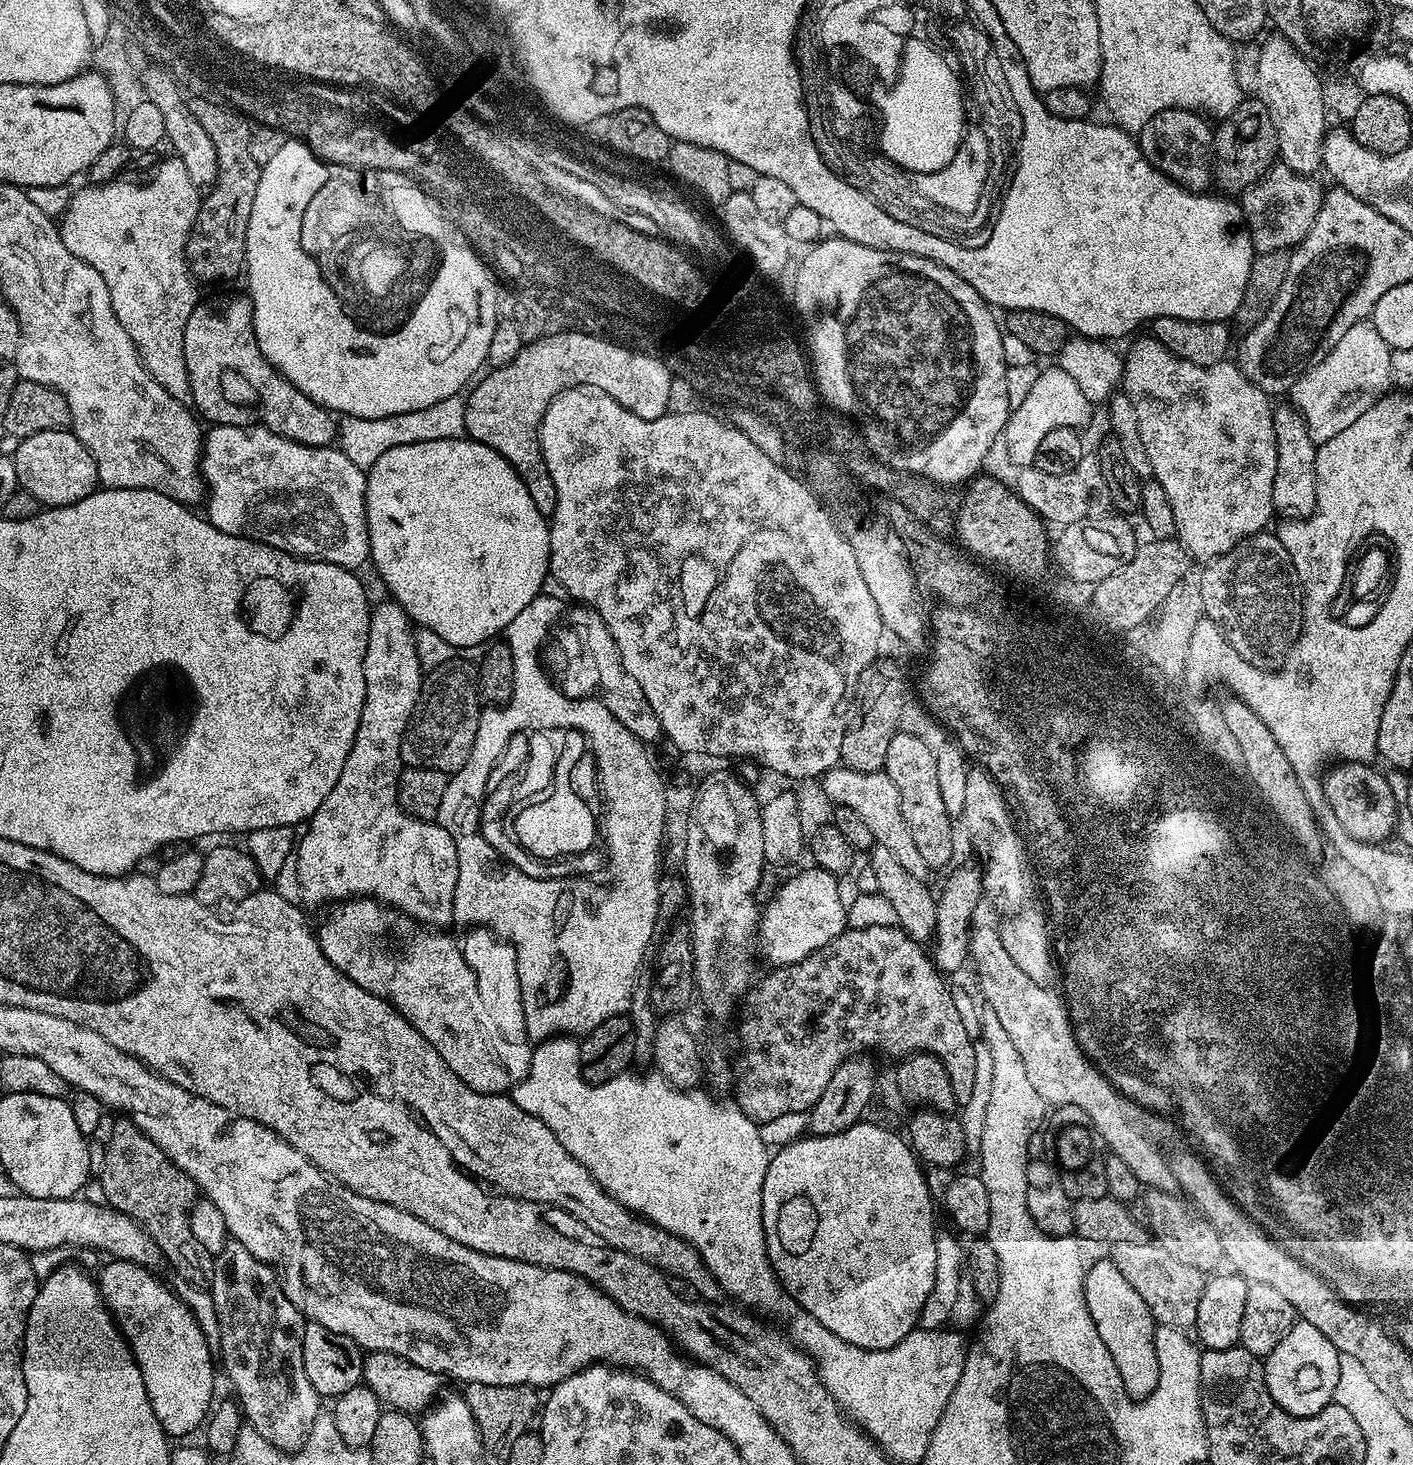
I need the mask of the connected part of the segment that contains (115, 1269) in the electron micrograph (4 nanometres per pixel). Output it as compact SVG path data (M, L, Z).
M109 1259L107 1263L98 1275L100 1297L130 1346L138 1370L142 1370L150 1406L169 1437L191 1437L188 1435L209 1419L214 1404L214 1352L208 1347L206 1334L202 1334L202 1326L198 1326L183 1299L155 1280L149 1269L125 1260Z

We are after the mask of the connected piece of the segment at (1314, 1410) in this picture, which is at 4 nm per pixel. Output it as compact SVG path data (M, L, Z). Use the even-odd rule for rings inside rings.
M1296 1323L1290 1334L1286 1334L1286 1338L1282 1338L1282 1342L1278 1342L1278 1346L1263 1357L1264 1377L1270 1398L1274 1398L1279 1408L1292 1416L1318 1414L1327 1404L1333 1403L1338 1386L1340 1357L1334 1342L1330 1342L1330 1338L1326 1338L1318 1326Z

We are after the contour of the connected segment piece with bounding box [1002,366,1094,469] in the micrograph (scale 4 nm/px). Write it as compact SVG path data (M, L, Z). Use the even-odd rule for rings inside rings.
M1052 366L1045 372L1040 372L1032 380L1028 393L1020 400L1020 405L1011 409L1008 417L1008 425L1002 433L1002 444L1008 447L1008 456L1016 463L1017 469L1027 468L1035 465L1038 454L1038 442L1042 435L1042 427L1049 428L1075 428L1083 429L1083 424L1091 418L1094 412L1094 405L1078 390L1078 382L1066 374L1058 366Z

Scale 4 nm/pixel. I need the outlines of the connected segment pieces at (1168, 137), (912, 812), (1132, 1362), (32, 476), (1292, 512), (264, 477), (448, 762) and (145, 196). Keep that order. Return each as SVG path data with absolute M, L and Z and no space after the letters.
M1171 108L1162 110L1146 122L1138 133L1140 155L1147 158L1156 168L1157 172L1166 174L1171 180L1176 181L1189 192L1204 192L1207 184L1211 185L1214 180L1214 128L1207 115L1201 114L1190 108Z
M907 730L897 732L894 738L890 738L882 771L890 778L890 782L894 782L894 786L898 786L902 818L906 818L910 838L914 838L914 846L918 846L918 854L922 854L929 869L936 870L943 864L950 863L952 847L956 844L952 837L954 820L948 815L946 805L942 802L933 745Z
M1110 1258L1087 1265L1084 1273L1086 1304L1094 1318L1094 1326L1118 1366L1126 1390L1134 1398L1147 1397L1156 1388L1159 1378L1158 1357L1155 1354L1155 1332L1158 1327L1150 1314L1150 1306L1142 1302L1138 1290L1126 1282L1122 1270Z
M63 428L42 430L42 434L30 434L17 444L20 445L12 456L17 485L34 494L44 508L70 506L97 491L96 463L75 432Z
M1291 403L1273 411L1274 438L1276 439L1276 469L1272 506L1284 518L1307 518L1316 511L1316 449L1310 430L1299 408Z
M218 424L207 429L204 438L204 451L198 465L206 485L206 519L218 530L235 536L248 536L251 540L261 540L272 548L281 548L284 552L291 552L293 556L309 560L324 560L327 564L337 564L349 570L360 570L363 564L370 560L368 550L368 515L366 514L366 472L365 469L354 466L346 454L342 454L339 447L311 448L293 440L282 438L270 429L260 424Z
M458 658L443 662L425 675L420 701L408 719L408 728L400 743L401 761L410 768L429 768L449 774L457 772L466 758L470 758L481 711L477 665Z
M177 158L164 161L149 184L127 184L124 178L117 178L111 183L87 187L77 187L73 191L70 206L59 221L62 242L70 254L82 258L82 262L94 266L94 270L102 274L102 282L106 282L106 290L110 290L114 314L118 322L126 326L126 334L130 334L140 352L140 361L154 382L158 382L158 386L162 386L162 390L166 390L166 394L178 402L191 405L192 391L190 374L186 370L184 335L186 322L198 303L198 284L188 270L184 251L188 245L188 235L196 225L198 189L192 184L186 167Z

